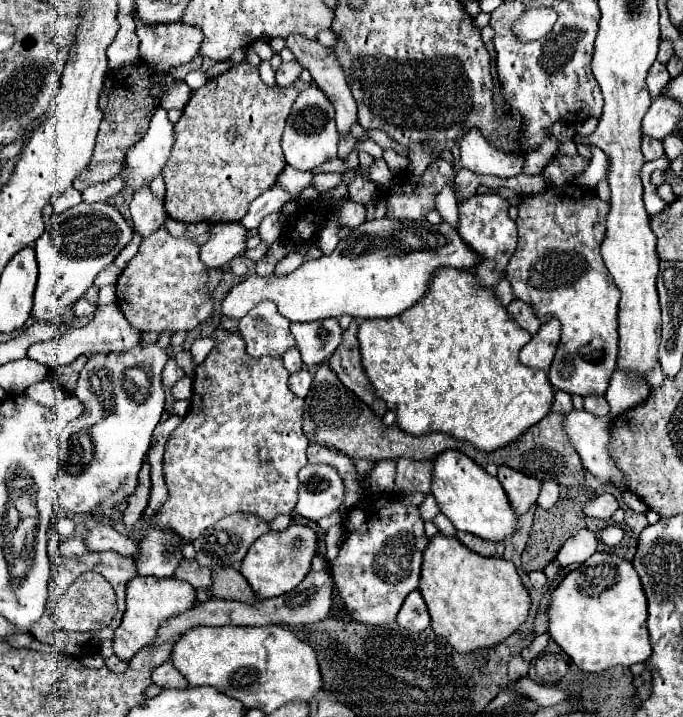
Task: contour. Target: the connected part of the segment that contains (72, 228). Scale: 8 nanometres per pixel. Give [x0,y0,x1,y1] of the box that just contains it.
[32,203,132,329]

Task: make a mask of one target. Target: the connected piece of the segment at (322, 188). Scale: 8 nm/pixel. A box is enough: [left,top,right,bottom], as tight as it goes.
[312,173,342,195]

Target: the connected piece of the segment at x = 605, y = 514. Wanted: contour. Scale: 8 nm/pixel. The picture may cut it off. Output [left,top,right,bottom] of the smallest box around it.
[584,493,618,519]

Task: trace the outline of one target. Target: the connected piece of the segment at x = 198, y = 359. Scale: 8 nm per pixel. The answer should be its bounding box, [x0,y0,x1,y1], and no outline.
[190,337,212,365]

